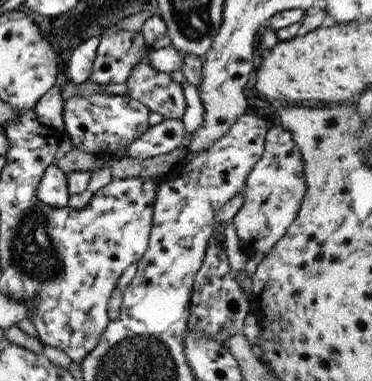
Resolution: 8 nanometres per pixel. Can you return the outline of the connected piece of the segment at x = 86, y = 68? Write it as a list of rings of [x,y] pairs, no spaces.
[[[99,37],[87,38],[85,42],[71,51],[71,55],[64,68],[66,81],[71,82],[71,84],[81,84],[81,82],[89,80],[98,42]]]

